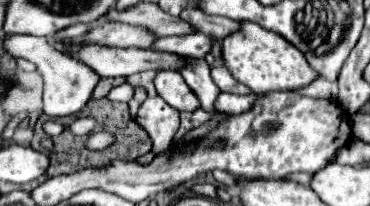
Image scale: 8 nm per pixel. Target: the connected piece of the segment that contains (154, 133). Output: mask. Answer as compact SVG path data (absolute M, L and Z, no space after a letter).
M160 97L146 99L138 111L138 125L146 129L154 147L152 153L162 153L172 145L180 126L180 113L168 107Z

